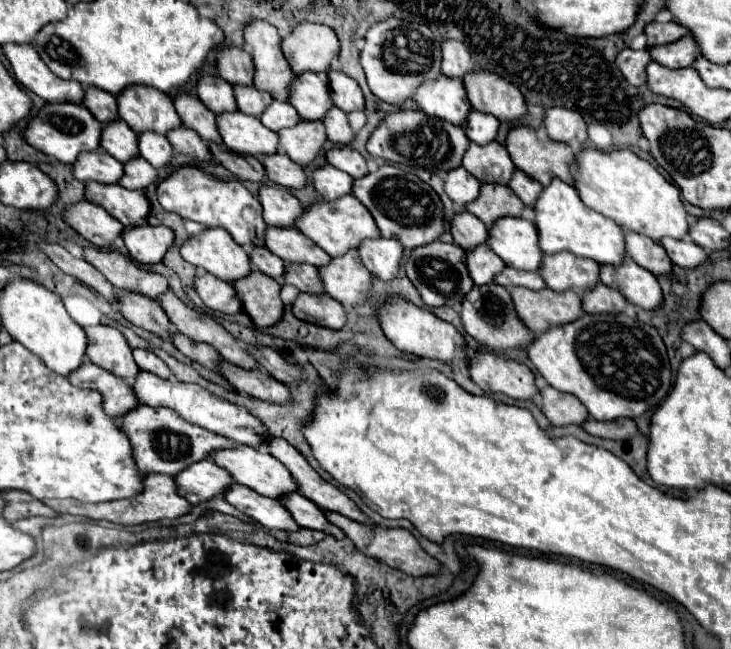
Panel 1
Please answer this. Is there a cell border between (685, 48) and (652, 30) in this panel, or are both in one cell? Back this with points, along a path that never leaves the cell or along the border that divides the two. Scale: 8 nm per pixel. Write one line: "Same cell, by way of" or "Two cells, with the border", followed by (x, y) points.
Two cells, with the border (648, 48), (659, 47), (660, 45), (667, 45), (668, 43), (674, 43), (674, 41), (678, 41), (678, 39), (684, 38), (684, 35), (689, 34)

